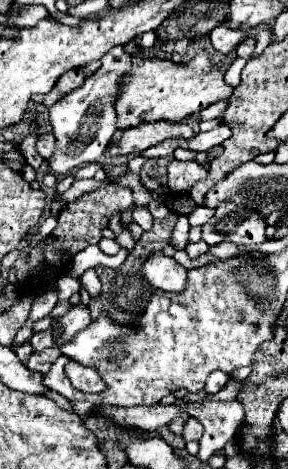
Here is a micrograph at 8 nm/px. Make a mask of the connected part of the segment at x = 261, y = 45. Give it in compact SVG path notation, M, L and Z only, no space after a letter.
M260 26L258 30L256 30L256 54L260 54L266 46L268 46L268 42L270 42L270 38L272 38L272 30L270 28L264 28L264 26Z

